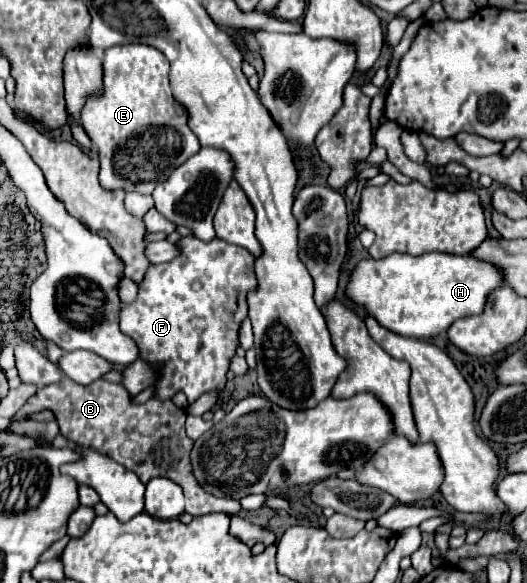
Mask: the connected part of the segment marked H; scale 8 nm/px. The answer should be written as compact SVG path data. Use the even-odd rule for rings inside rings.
M429 252L423 256L391 254L383 260L363 260L351 272L347 296L361 304L377 322L401 336L433 338L455 320L485 310L487 296L505 284L501 268L475 256Z

